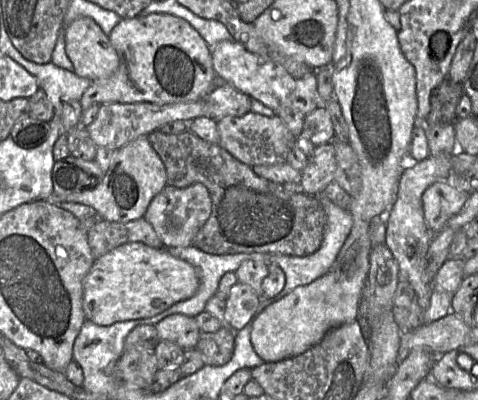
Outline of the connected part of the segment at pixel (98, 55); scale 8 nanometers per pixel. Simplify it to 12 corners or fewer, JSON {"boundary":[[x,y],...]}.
{"boundary":[[87,16],[67,27],[73,72],[91,82],[119,65],[109,36]]}

